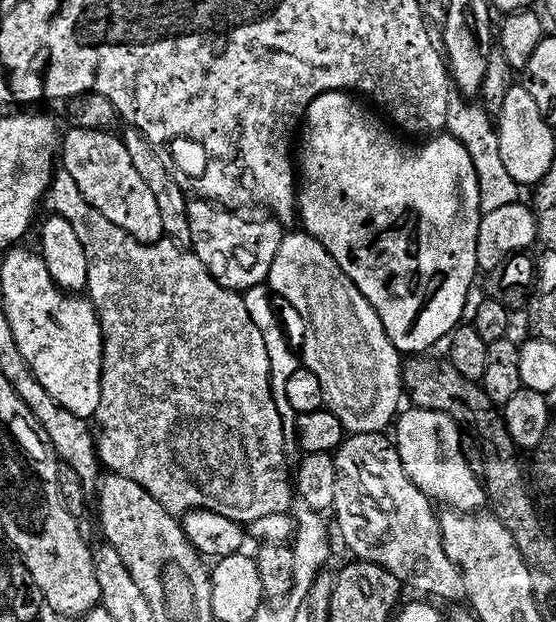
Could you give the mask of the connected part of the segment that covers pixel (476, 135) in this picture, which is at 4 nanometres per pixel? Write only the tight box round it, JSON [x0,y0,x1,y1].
[447,95,522,214]

